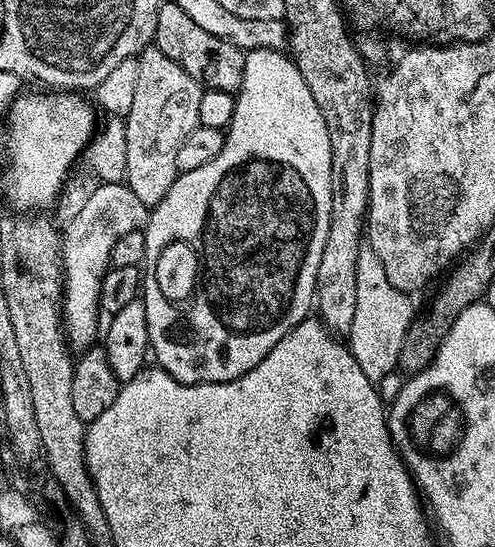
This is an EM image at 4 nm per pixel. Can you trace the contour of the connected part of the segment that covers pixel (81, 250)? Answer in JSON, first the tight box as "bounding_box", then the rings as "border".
{"bounding_box":[61,182,149,352],"border":[[[107,182],[96,185],[96,190],[92,189],[87,195],[84,208],[73,220],[66,223],[65,229],[61,234],[61,249],[63,251],[63,333],[67,335],[68,343],[75,352],[82,352],[96,341],[95,333],[100,333],[101,311],[99,301],[101,300],[101,284],[105,280],[107,271],[111,269],[111,253],[113,244],[121,240],[128,232],[143,230],[146,227],[149,217],[149,207],[137,196],[133,196],[131,189],[118,182]]]}

